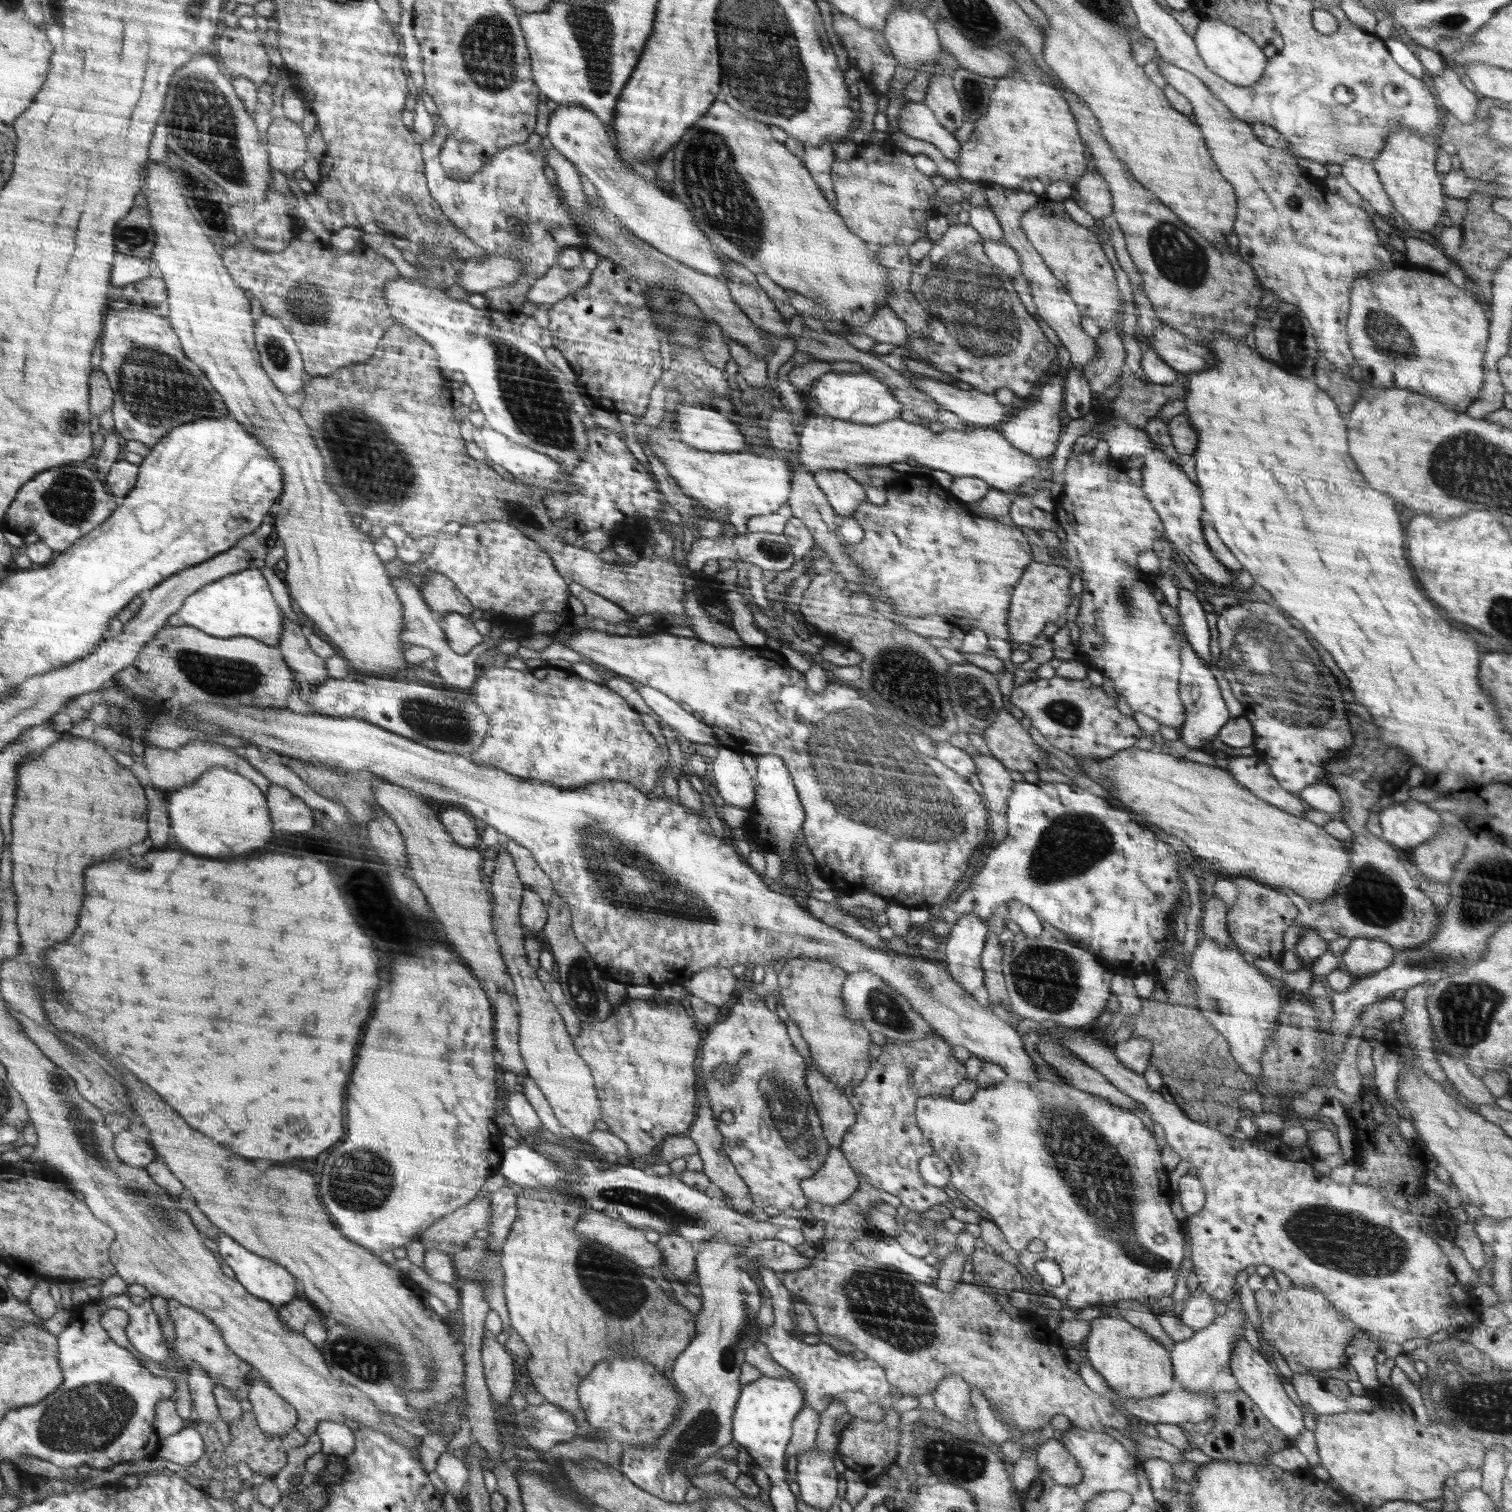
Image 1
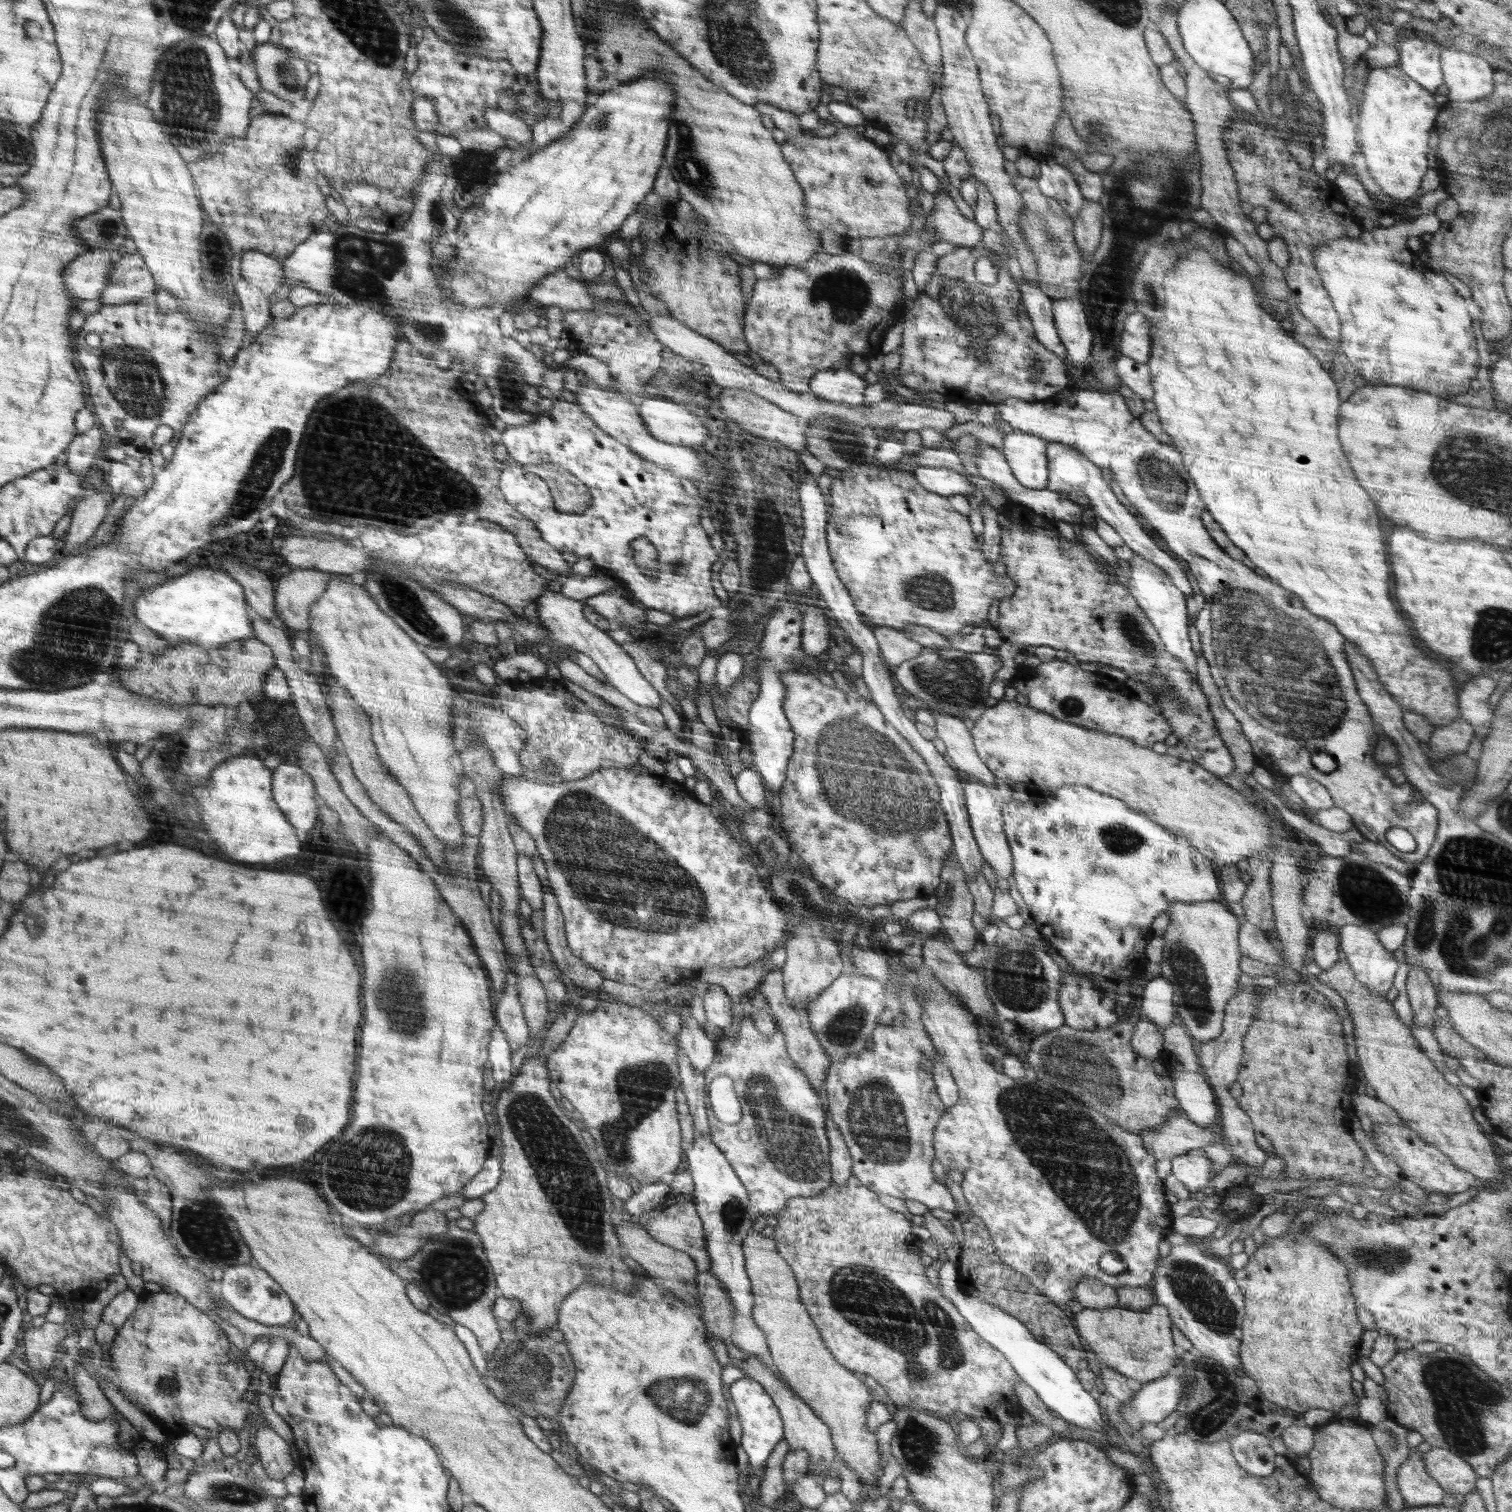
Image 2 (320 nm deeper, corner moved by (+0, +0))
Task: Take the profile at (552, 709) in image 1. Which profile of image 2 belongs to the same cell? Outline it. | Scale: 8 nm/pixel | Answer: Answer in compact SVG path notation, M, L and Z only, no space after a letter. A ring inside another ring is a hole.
M535 680L532 688L526 688L524 684L502 682L500 685L494 686L492 693L498 697L500 708L509 713L509 716L527 732L527 742L521 752L521 760L527 768L526 777L557 782L585 779L593 772L605 768L628 769L628 766L638 764L638 756L644 752L644 744L640 742L642 738L624 732L620 726L616 728L616 726L602 724L584 703L578 701L572 693L568 694L564 688L556 686L554 682ZM566 700L570 700L574 710L566 708L566 704L564 704Z

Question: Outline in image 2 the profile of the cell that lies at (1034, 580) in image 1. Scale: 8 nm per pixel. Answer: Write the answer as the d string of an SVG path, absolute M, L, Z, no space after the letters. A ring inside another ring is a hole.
M1009 502L1005 512L1010 519L1010 526L1001 527L999 555L1004 558L1006 575L1015 582L1015 591L1012 596L999 600L997 631L1002 638L1021 648L1026 645L1050 646L1075 656L1080 663L1101 662L1118 668L1127 674L1129 683L1140 680L1152 688L1159 713L1170 723L1171 733L1187 747L1186 756L1220 777L1233 774L1234 761L1231 752L1216 730L1207 698L1199 682L1179 658L1165 649L1165 644L1150 624L1149 618L1107 563L1103 564L1090 555L1081 543L1071 543L1058 532L1056 521L1039 515L1026 505Z

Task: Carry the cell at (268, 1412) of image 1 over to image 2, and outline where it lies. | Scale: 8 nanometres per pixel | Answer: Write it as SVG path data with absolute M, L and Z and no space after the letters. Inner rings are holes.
M258 1428L255 1444L258 1449L255 1457L262 1462L268 1478L283 1481L294 1470L290 1446L273 1429Z

